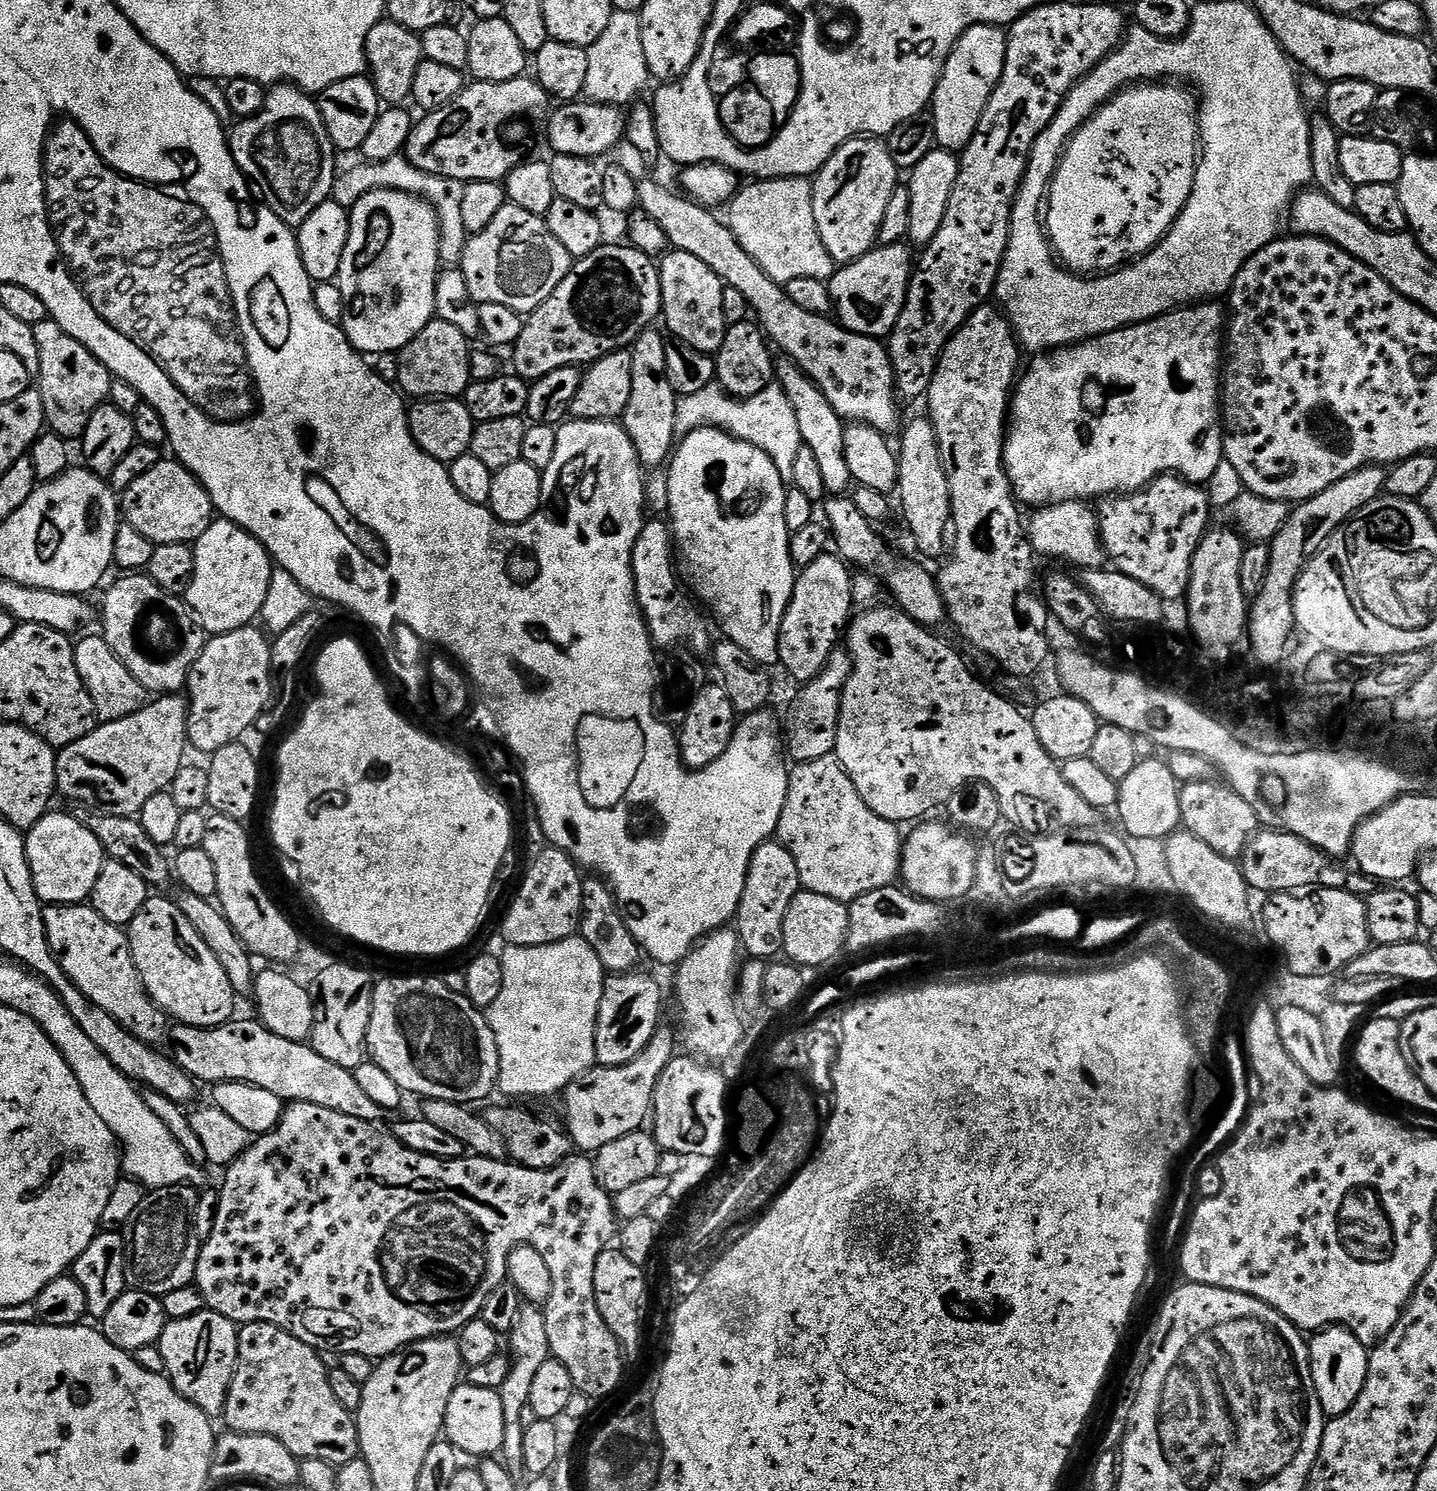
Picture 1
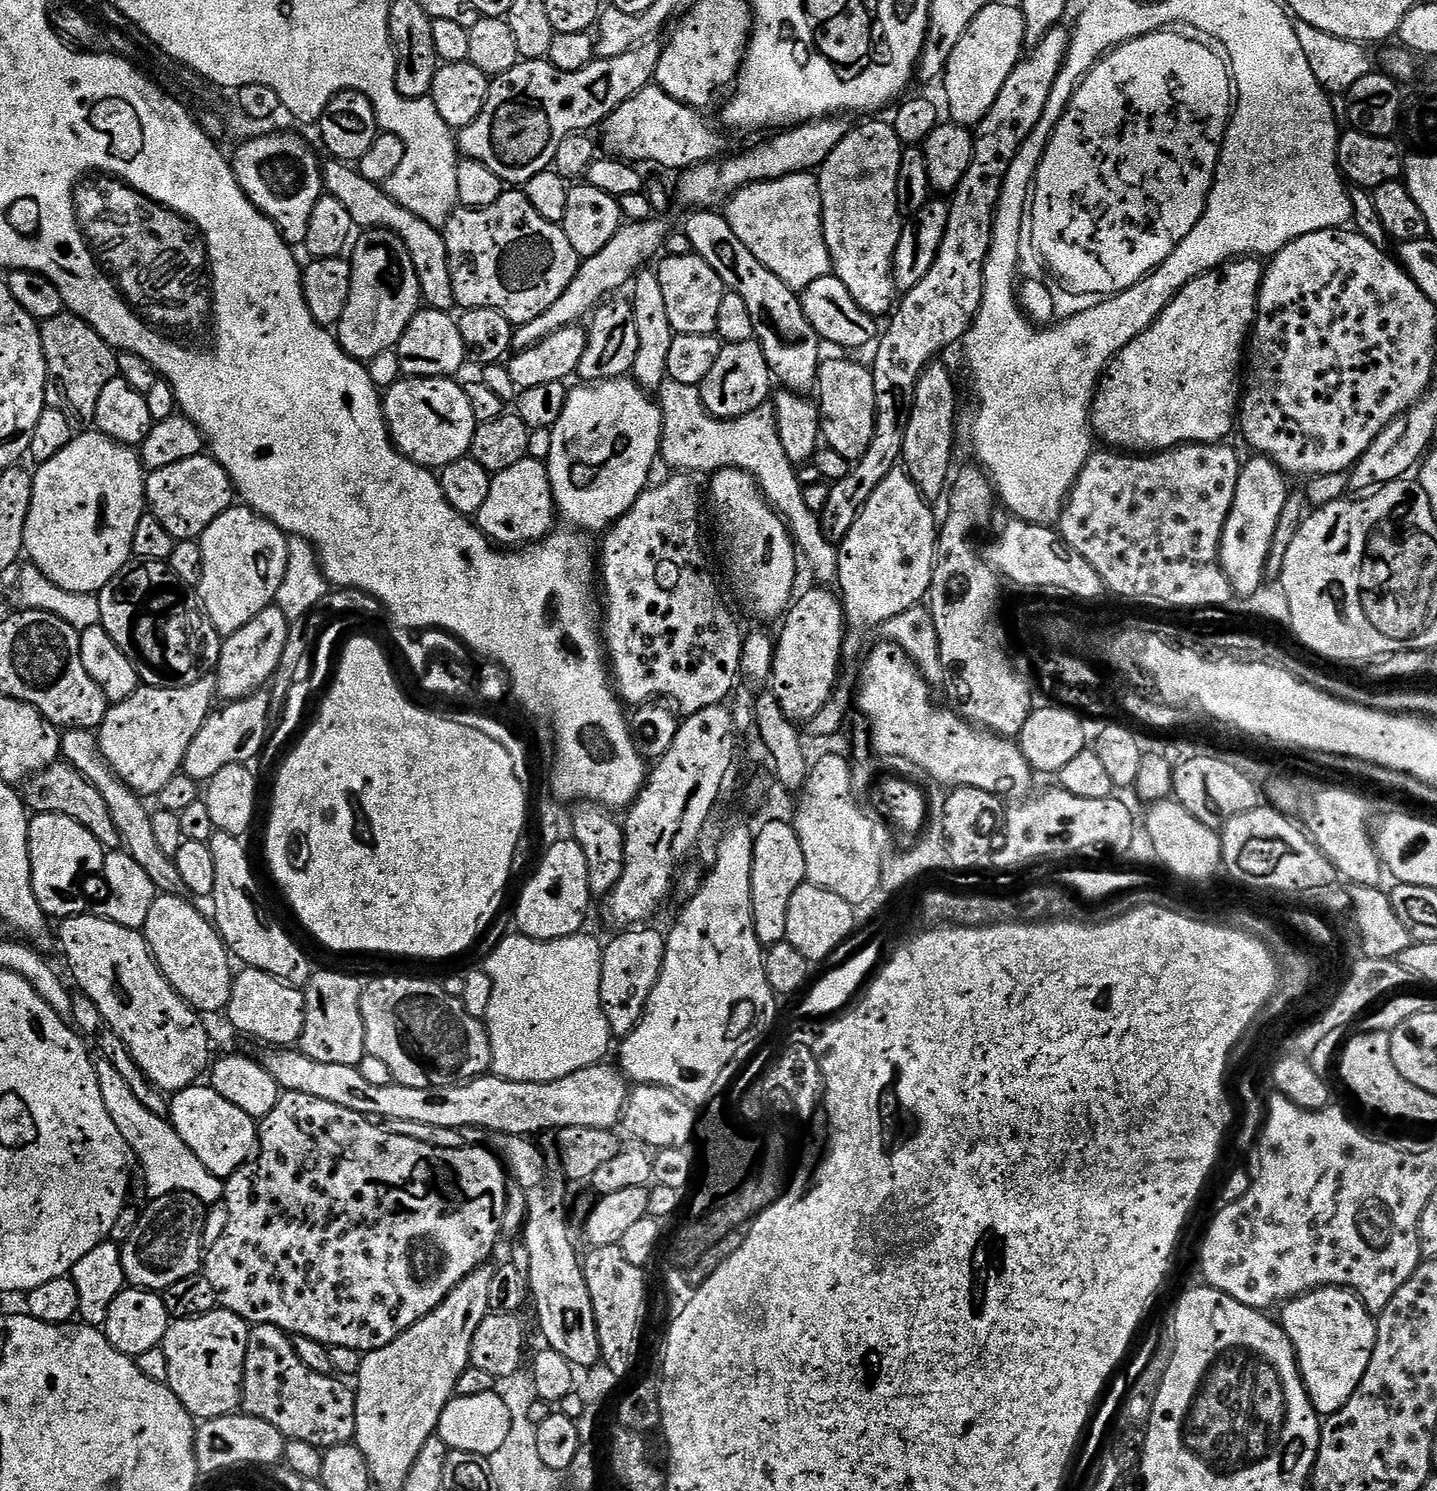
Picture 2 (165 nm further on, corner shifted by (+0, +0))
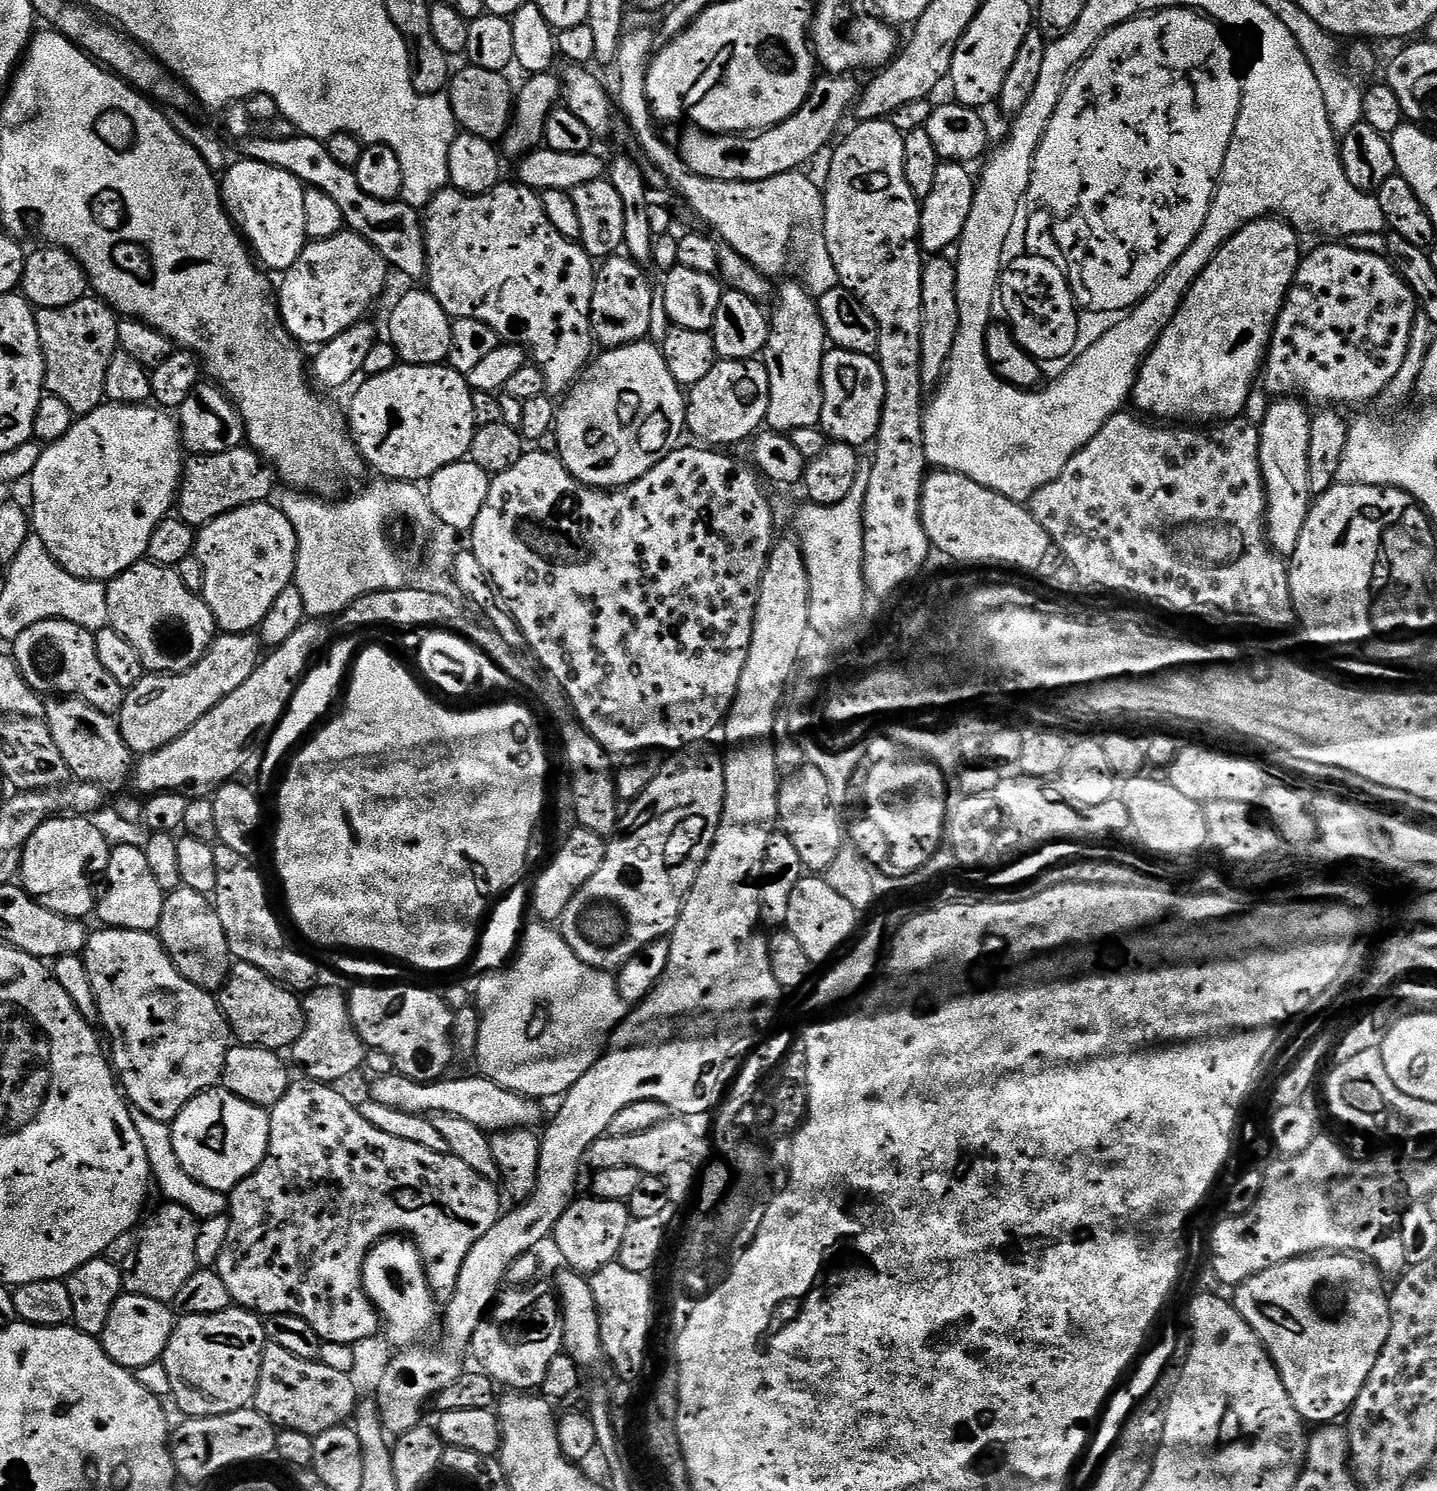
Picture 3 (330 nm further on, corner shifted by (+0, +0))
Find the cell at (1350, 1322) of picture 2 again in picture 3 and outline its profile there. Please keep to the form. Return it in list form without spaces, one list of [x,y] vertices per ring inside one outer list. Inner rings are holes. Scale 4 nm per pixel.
[[[1317,1252],[1299,1256],[1270,1270],[1262,1270],[1246,1282],[1235,1285],[1234,1303],[1238,1314],[1252,1327],[1254,1334],[1264,1343],[1268,1357],[1274,1362],[1294,1402],[1294,1410],[1312,1426],[1328,1426],[1345,1415],[1358,1398],[1386,1338],[1390,1334],[1389,1289],[1384,1288],[1385,1277],[1370,1260],[1346,1252]]]

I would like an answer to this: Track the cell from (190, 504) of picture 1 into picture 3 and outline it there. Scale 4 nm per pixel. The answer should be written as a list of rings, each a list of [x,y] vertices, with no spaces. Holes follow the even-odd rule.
[[[247,446],[209,456],[193,455],[184,465],[180,490],[174,505],[180,519],[199,530],[244,504],[263,504],[269,499],[277,477],[267,460]]]

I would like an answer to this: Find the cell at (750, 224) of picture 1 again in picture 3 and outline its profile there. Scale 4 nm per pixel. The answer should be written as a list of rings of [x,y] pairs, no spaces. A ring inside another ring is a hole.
[[[651,27],[633,28],[627,34],[620,38],[620,49],[616,51],[614,69],[620,75],[620,96],[618,92],[618,108],[626,121],[631,135],[636,136],[640,143],[640,148],[664,171],[664,176],[680,191],[680,196],[686,203],[692,207],[692,212],[700,220],[705,220],[711,231],[715,233],[721,241],[729,248],[733,248],[742,258],[746,258],[751,264],[760,271],[763,276],[769,278],[783,277],[784,271],[788,268],[788,263],[793,260],[794,263],[800,264],[804,271],[802,275],[803,283],[809,292],[815,297],[820,297],[830,290],[834,290],[839,285],[840,279],[834,266],[834,258],[830,258],[830,250],[826,246],[824,237],[824,193],[819,183],[815,184],[808,176],[803,176],[803,171],[787,172],[778,174],[774,178],[766,178],[758,182],[722,182],[721,180],[711,180],[695,176],[688,171],[680,162],[680,157],[675,151],[668,149],[666,141],[662,140],[656,133],[657,125],[654,123],[654,113],[648,106],[648,95],[646,94],[646,78],[648,77],[649,61],[646,57],[649,55],[648,47],[651,49],[656,43],[656,34]]]

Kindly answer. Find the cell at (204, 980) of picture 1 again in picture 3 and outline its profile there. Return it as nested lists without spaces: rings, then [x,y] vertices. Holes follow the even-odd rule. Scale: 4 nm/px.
[[[183,886],[171,889],[164,897],[158,935],[176,969],[194,986],[211,993],[223,988],[234,957],[228,949],[226,930],[222,930],[222,922],[209,897]]]

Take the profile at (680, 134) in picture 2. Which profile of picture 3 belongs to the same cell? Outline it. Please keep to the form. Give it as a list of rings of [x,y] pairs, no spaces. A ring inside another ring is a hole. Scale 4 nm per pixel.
[[[848,74],[821,75],[799,110],[773,128],[755,134],[713,134],[689,127],[678,147],[680,162],[695,176],[739,184],[803,169],[803,164],[810,163],[828,143],[831,145],[837,139],[836,131],[844,115],[853,111],[862,88],[852,80],[855,79]]]

